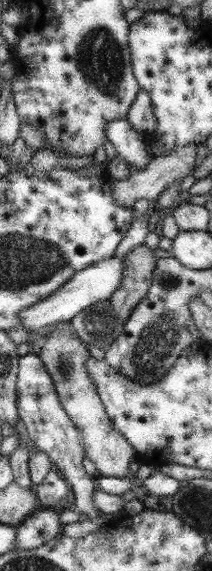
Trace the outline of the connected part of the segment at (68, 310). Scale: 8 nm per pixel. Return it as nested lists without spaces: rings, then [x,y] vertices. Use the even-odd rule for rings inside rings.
[[[112,256],[100,262],[95,262],[94,265],[86,267],[76,274],[71,274],[71,278],[59,289],[56,289],[54,293],[41,298],[34,305],[27,306],[26,309],[19,310],[17,314],[19,327],[24,328],[24,330],[35,331],[42,326],[50,326],[50,324],[68,323],[77,312],[80,312],[89,304],[108,299],[115,288],[120,286],[123,270],[123,258]]]

